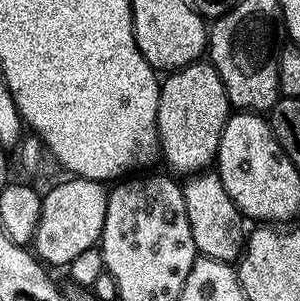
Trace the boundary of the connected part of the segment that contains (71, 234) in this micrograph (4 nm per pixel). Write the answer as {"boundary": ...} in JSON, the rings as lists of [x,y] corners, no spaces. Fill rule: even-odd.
{"boundary":[[[74,175],[60,185],[42,194],[41,219],[35,232],[33,252],[44,265],[70,266],[81,251],[89,251],[100,244],[102,229],[105,227],[108,186],[102,181],[85,179]]]}

